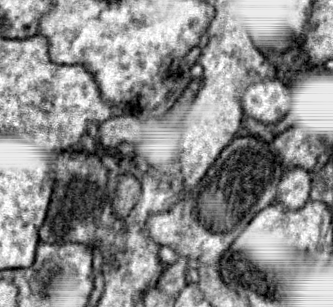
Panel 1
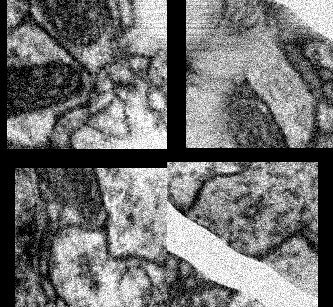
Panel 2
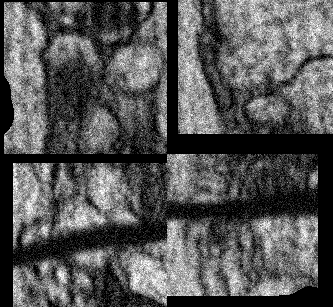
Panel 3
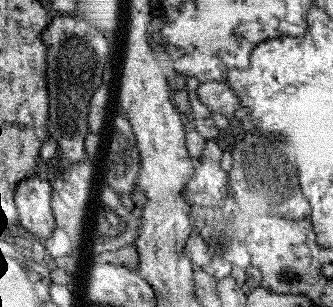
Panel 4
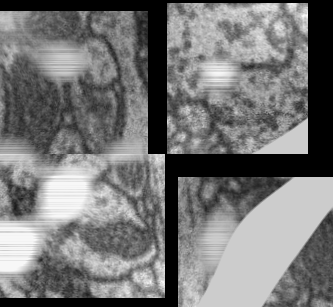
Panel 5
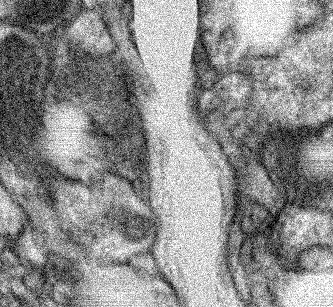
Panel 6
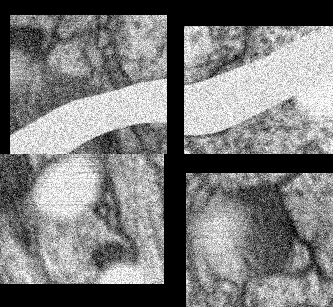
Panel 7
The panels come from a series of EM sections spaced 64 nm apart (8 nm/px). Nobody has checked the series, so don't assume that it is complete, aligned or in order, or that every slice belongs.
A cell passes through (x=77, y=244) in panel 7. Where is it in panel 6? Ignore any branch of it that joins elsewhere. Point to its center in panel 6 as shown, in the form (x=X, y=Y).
(x=111, y=220)

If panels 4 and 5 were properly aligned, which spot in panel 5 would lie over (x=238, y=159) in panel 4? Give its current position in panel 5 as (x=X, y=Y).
(x=249, y=199)

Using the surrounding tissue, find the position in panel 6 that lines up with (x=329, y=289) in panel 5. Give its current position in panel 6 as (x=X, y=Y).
(x=303, y=195)

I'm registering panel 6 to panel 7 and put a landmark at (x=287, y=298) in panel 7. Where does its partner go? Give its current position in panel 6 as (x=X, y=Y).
(x=310, y=236)

